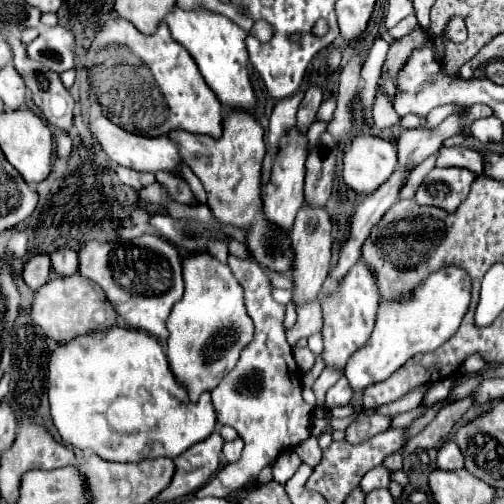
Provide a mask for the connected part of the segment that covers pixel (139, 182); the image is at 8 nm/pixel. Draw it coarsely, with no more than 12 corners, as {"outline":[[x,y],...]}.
{"outline":[[117,167],[119,181],[139,193],[155,175]]}

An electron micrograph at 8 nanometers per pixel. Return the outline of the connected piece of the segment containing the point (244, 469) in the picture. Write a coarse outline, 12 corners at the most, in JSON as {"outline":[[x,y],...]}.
{"outline":[[229,255],[253,341],[211,391],[245,441],[197,497],[227,497],[311,437],[285,307]]}

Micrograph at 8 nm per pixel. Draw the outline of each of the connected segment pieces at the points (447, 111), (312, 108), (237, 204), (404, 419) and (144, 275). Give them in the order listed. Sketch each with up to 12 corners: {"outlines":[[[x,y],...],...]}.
{"outlines":[[[435,107],[427,115],[427,127],[437,127],[457,107]],[[307,89],[299,111],[297,127],[307,131],[323,101],[323,89]],[[233,111],[223,137],[173,131],[221,223],[251,257],[291,273],[289,231],[263,215],[265,141]],[[418,406],[397,415],[391,427],[410,425],[431,406]],[[157,235],[89,241],[79,275],[167,341],[181,257]]]}

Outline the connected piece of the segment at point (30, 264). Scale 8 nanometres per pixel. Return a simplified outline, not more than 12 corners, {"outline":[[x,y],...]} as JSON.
{"outline":[[35,255],[25,263],[23,281],[37,291],[49,283],[51,261]]}

